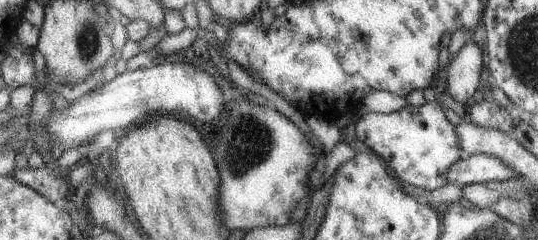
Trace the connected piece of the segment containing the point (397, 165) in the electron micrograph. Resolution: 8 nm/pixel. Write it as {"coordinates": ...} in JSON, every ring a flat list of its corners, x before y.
{"coordinates":[[436,102,424,103,421,107,412,107,405,104,402,109,394,113,366,113,360,115,354,125,354,139,361,141,375,155,378,155,394,173,400,182,412,185,415,188,432,191,446,184,448,167,460,159,454,125,446,119,440,105]]}

